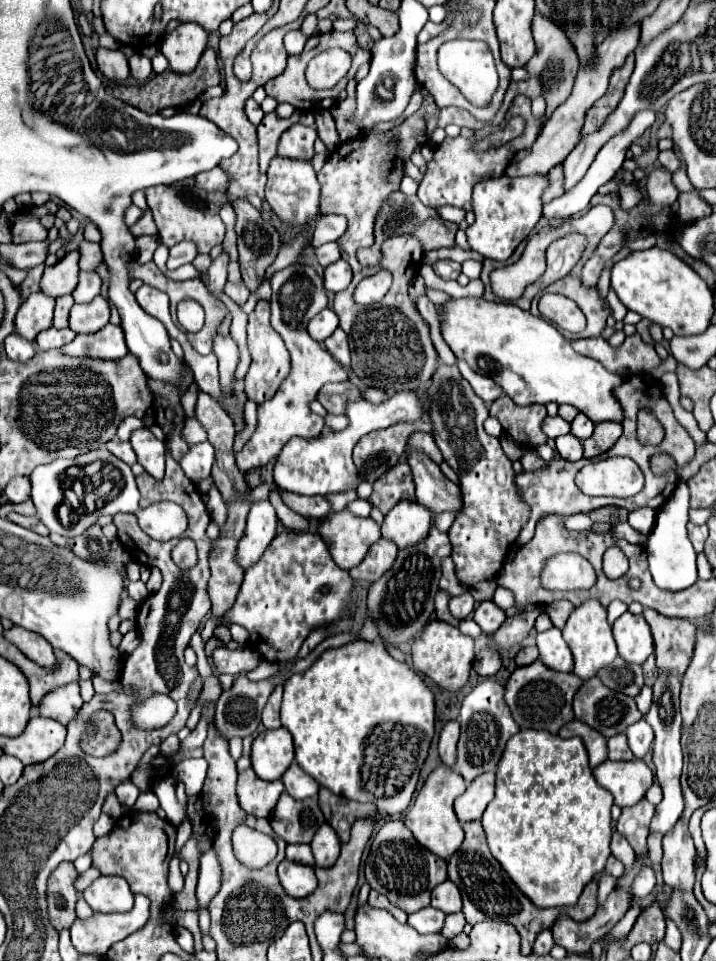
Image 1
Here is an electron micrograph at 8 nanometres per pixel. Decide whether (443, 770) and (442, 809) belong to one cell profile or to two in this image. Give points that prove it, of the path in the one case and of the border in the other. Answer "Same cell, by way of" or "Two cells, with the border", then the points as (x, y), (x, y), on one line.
Same cell, by way of (432, 790)

